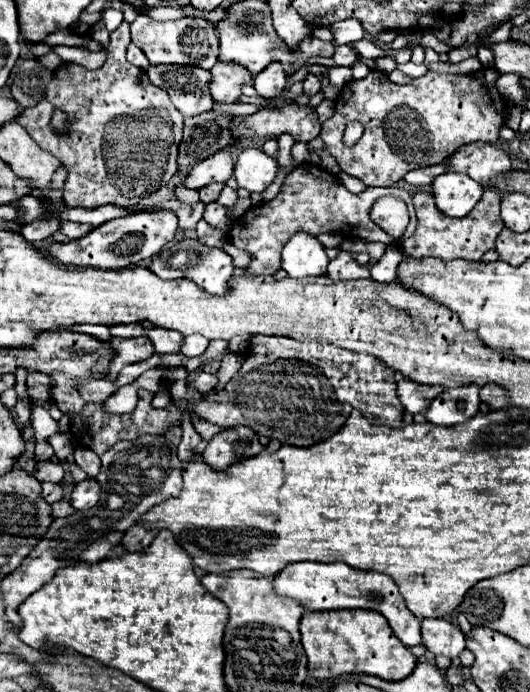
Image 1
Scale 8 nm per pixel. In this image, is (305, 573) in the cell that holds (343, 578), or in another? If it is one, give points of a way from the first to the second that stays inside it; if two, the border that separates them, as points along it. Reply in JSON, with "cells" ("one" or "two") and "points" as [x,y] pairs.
{"cells":"one","points":[[322,570]]}

